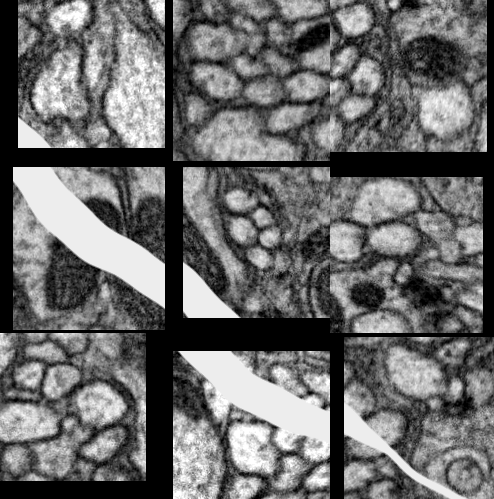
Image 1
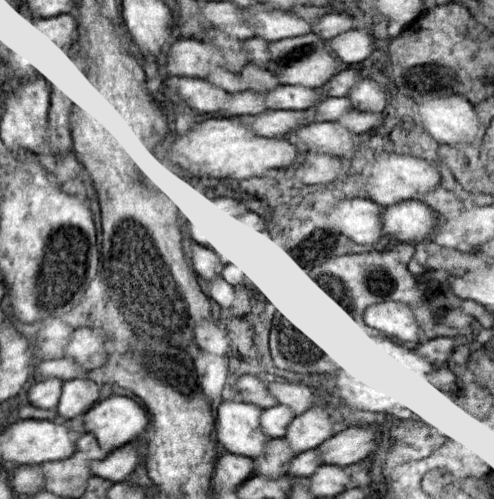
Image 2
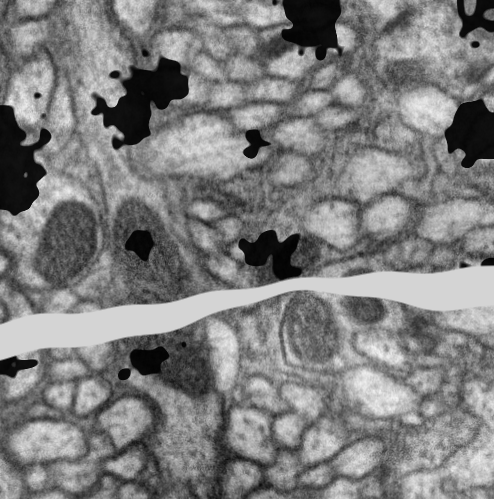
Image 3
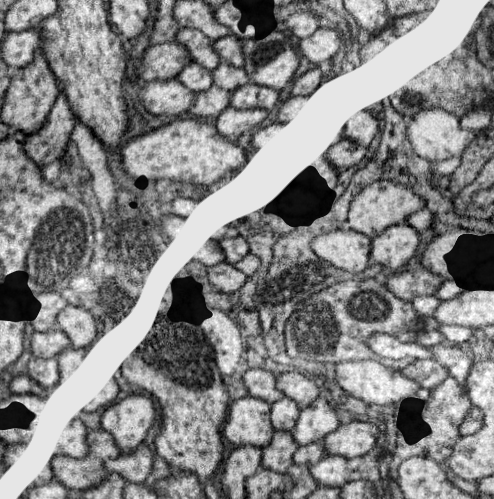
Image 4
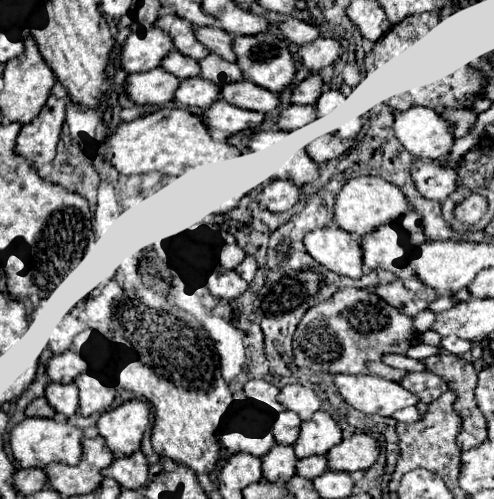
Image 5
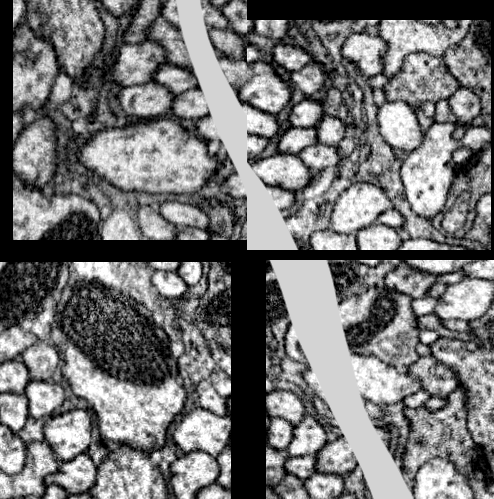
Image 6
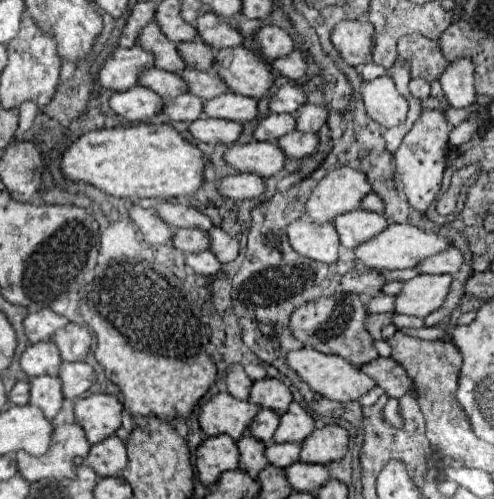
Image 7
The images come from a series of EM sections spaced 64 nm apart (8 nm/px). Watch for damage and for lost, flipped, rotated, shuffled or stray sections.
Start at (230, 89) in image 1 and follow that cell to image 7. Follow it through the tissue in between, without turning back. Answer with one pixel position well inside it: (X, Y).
(136, 105)

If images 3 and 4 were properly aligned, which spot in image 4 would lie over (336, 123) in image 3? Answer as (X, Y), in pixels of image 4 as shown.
(355, 158)

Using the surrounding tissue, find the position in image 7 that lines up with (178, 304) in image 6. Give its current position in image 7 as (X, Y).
(216, 284)

